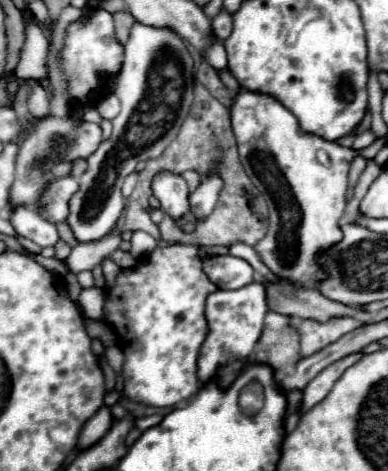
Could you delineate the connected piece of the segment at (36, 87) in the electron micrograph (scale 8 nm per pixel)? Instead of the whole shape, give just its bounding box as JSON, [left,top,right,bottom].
[26,79,48,117]

